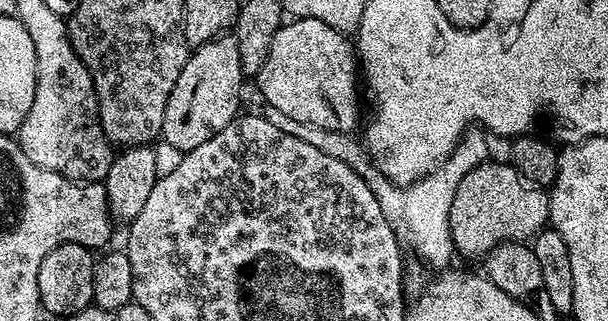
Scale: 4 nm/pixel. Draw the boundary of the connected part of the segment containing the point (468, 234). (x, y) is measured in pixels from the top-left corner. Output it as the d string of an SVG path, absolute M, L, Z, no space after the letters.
M483 162L472 169L456 186L456 198L452 198L450 211L450 233L454 239L457 255L485 257L498 244L510 240L529 241L547 227L550 218L550 198L545 187L536 185L522 175L513 163L490 164Z

